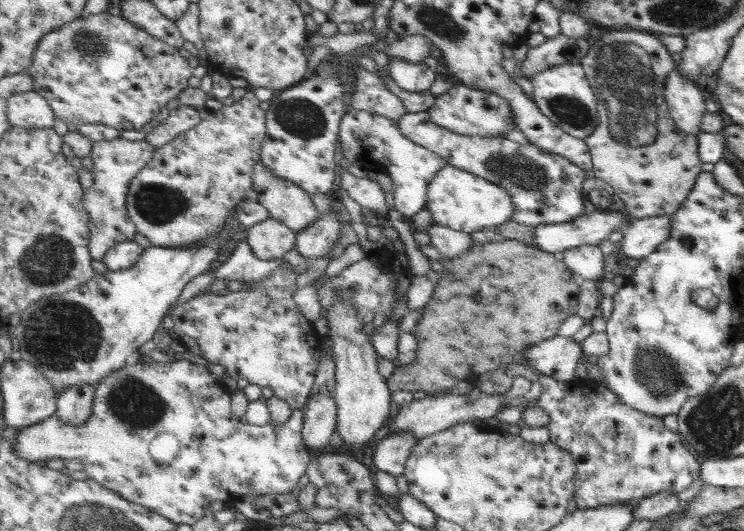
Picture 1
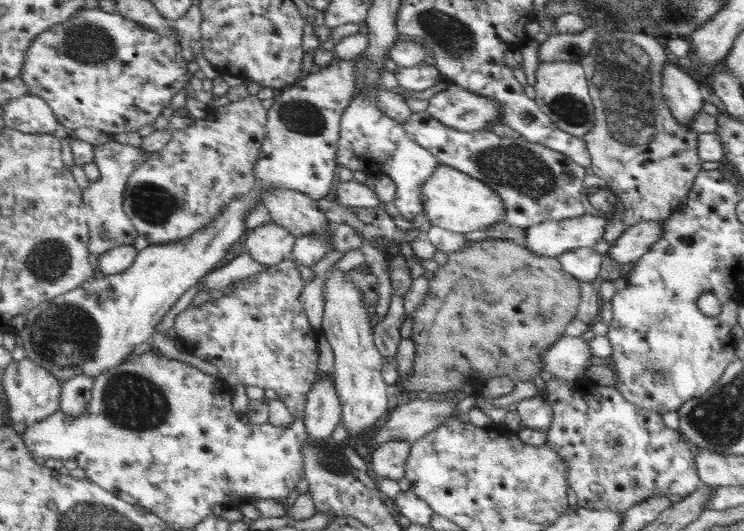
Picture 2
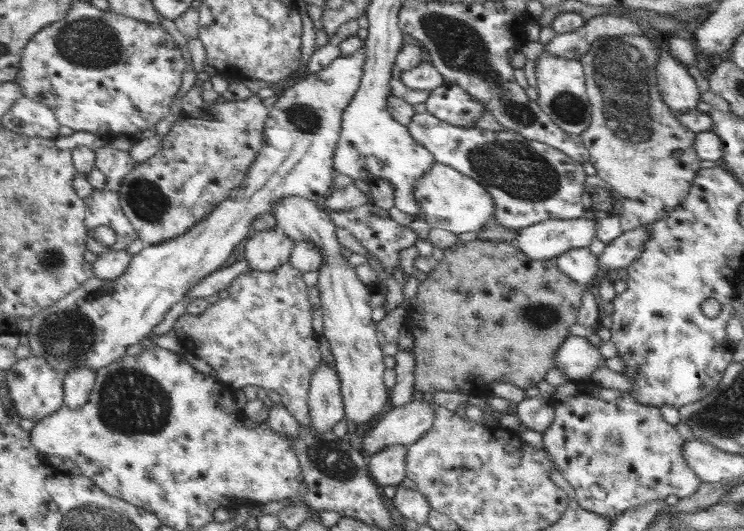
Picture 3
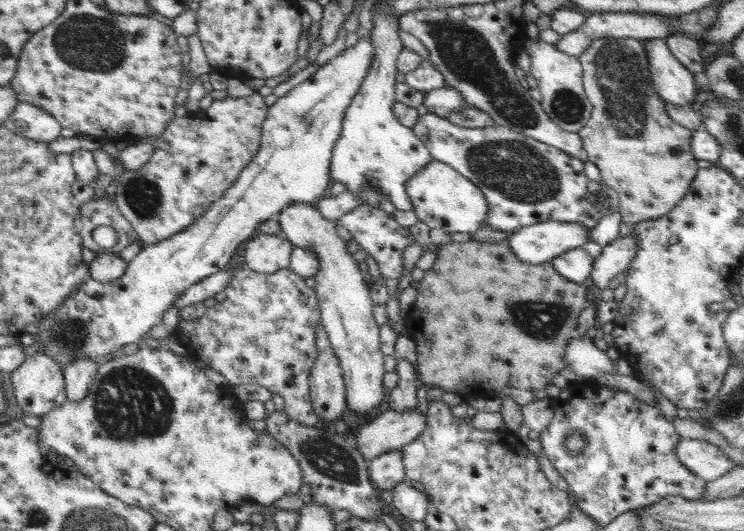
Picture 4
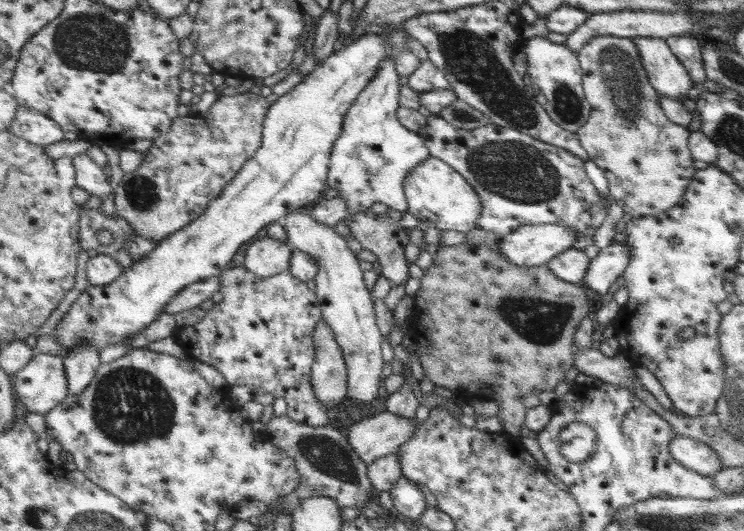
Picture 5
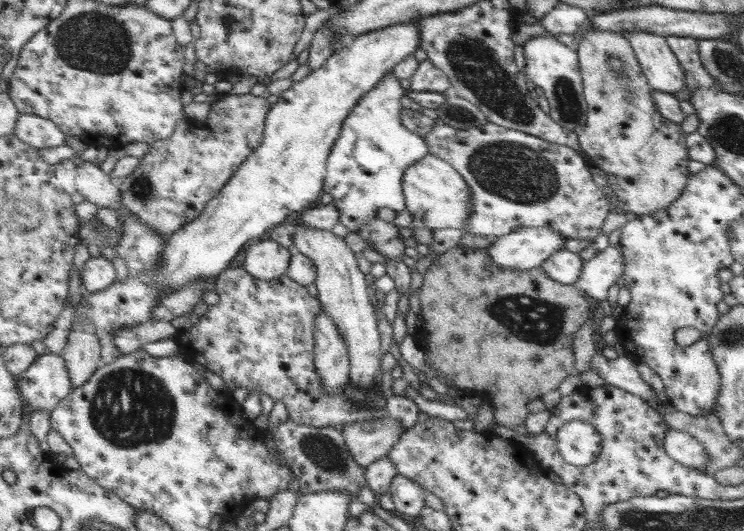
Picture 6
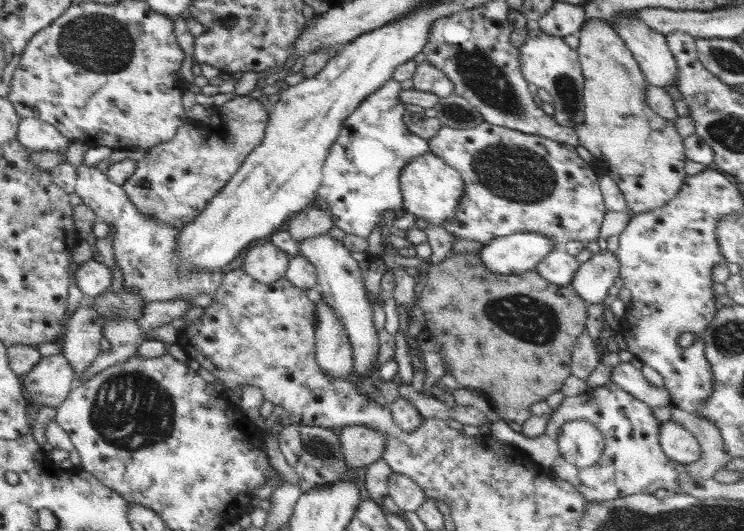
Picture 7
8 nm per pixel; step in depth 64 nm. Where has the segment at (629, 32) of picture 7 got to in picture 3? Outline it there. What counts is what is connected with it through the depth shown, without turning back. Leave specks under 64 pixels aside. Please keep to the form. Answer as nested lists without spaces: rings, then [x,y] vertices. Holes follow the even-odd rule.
[[[661,46],[659,62],[655,64],[655,74],[659,100],[671,108],[673,116],[683,116],[685,112],[697,110],[697,104],[701,102],[701,92],[697,90],[695,80],[687,74],[685,66],[677,62],[665,50],[665,46]]]

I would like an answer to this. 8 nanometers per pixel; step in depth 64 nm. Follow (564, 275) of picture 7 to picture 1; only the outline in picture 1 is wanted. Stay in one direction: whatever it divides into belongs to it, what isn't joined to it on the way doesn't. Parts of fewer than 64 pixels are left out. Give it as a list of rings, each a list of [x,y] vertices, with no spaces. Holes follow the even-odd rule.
[[[599,244],[575,246],[561,252],[563,264],[579,276],[579,280],[599,280],[603,274],[603,254]]]

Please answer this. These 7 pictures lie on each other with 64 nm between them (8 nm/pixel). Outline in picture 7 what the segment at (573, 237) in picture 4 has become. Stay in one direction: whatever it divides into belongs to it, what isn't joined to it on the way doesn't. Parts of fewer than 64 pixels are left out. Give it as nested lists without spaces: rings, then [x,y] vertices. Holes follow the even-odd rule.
[[[515,232],[515,234],[509,234],[509,236],[499,236],[499,238],[489,240],[487,246],[481,248],[479,256],[481,256],[481,262],[491,272],[497,272],[497,274],[521,274],[521,272],[535,270],[535,266],[547,254],[551,254],[553,248],[559,248],[559,246],[549,236],[543,236],[539,232]]]

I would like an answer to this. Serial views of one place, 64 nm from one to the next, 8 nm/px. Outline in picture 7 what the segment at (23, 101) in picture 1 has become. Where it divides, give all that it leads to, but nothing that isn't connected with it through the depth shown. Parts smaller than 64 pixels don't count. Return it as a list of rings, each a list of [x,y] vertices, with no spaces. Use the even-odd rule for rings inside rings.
[[[23,118],[17,140],[21,140],[25,146],[33,148],[35,152],[47,152],[47,150],[67,150],[71,146],[71,140],[65,138],[55,124],[45,122],[41,118]]]

